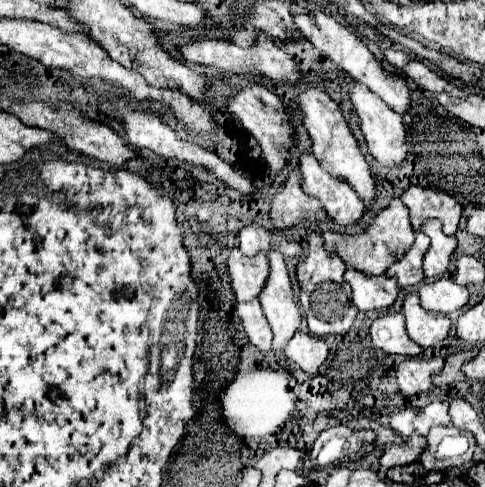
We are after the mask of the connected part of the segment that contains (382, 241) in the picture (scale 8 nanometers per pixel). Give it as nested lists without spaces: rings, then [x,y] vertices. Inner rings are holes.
[[[398,196],[390,200],[390,204],[382,210],[376,210],[370,226],[360,234],[340,234],[340,232],[322,232],[326,248],[334,250],[346,264],[366,272],[366,274],[384,274],[388,266],[392,266],[414,242],[414,230],[408,220],[408,208],[402,204]]]

